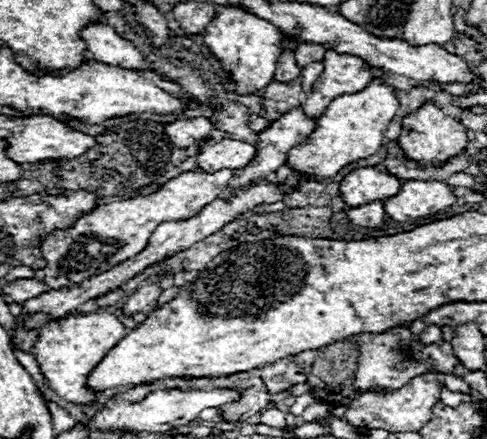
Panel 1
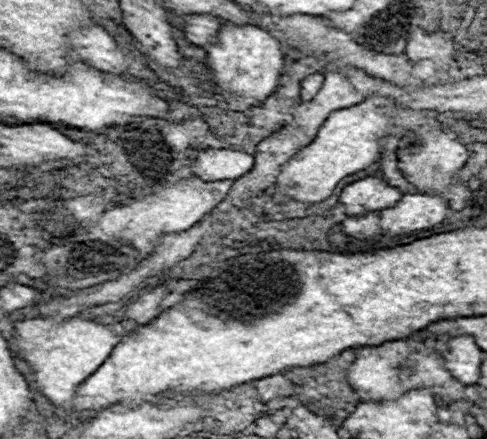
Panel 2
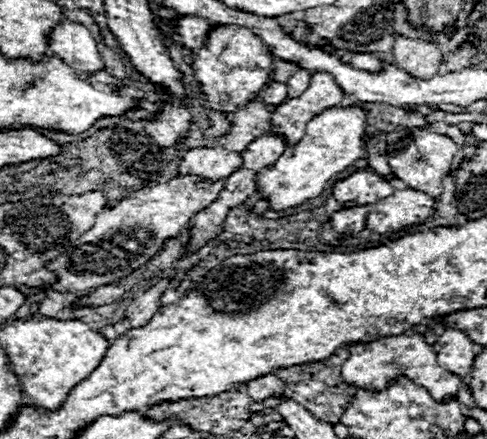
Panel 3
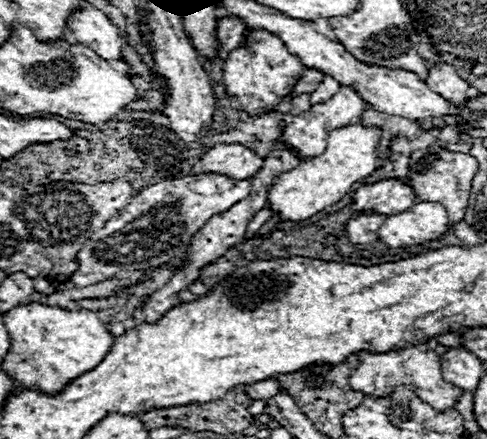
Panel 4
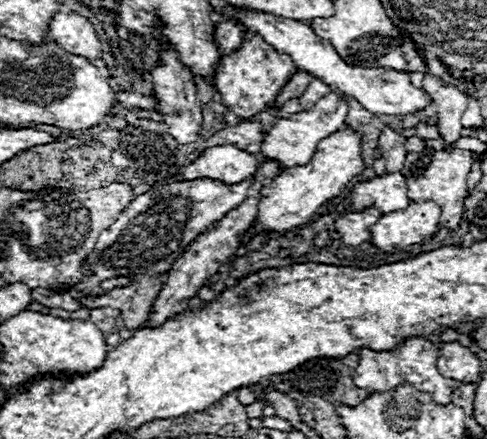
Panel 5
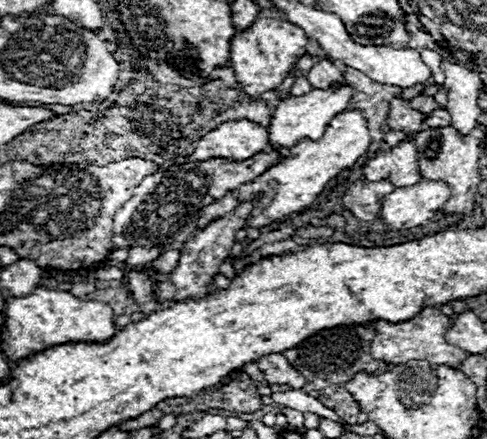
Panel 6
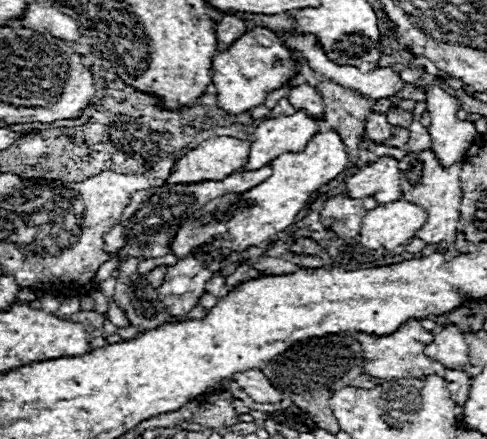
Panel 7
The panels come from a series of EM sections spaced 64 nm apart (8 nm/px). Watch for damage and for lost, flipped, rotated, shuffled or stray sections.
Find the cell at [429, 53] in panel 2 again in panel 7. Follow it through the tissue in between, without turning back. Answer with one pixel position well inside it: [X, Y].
[450, 139]

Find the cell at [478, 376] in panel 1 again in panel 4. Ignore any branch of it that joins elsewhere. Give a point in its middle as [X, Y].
[378, 374]

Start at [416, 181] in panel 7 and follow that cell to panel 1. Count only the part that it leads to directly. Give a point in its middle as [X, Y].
[426, 136]

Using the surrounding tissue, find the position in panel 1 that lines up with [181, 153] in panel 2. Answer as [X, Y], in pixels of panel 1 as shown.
[181, 143]

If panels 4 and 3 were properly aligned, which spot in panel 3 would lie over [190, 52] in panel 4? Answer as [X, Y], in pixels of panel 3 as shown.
[160, 54]

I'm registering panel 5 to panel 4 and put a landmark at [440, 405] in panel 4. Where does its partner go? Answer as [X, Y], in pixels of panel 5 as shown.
[442, 403]

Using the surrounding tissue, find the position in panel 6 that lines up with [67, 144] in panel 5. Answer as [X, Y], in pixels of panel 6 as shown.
[79, 122]

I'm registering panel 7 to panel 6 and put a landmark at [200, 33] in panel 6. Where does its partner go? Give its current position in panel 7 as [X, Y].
[182, 51]

